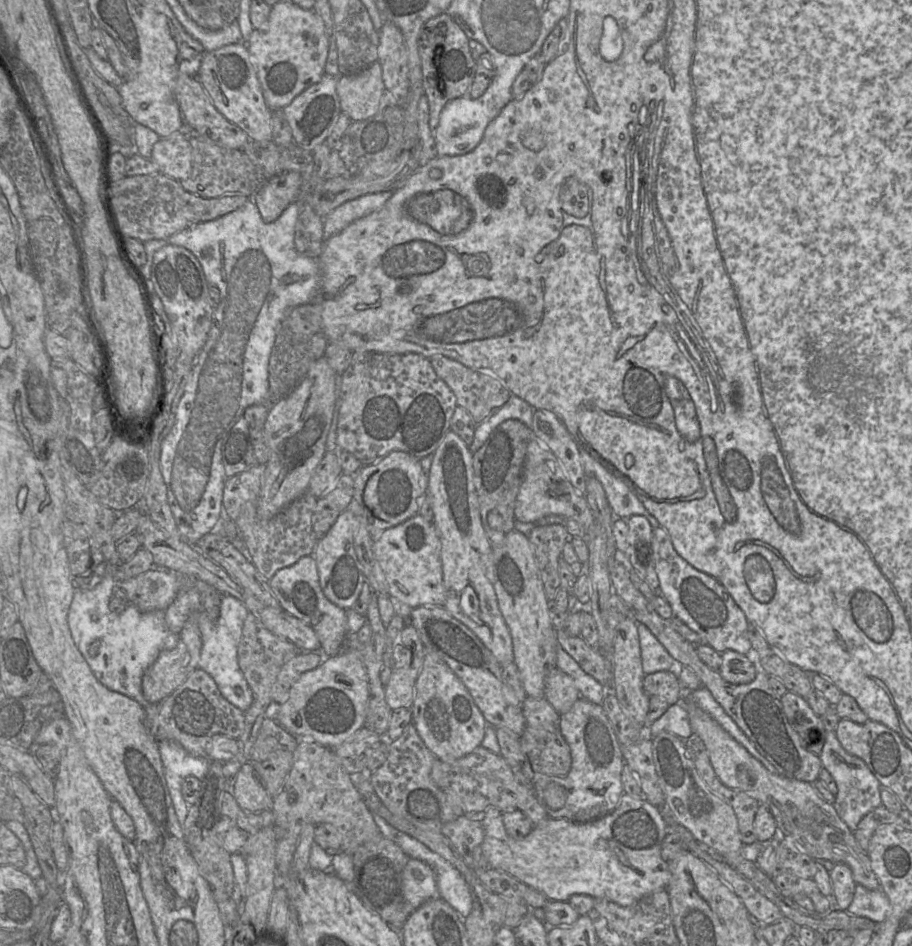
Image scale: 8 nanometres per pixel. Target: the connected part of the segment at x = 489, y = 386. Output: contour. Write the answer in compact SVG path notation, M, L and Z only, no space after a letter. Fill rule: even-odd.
M434 355L430 359L436 374L449 386L461 406L471 415L477 424L498 412L510 399L510 391L496 378L473 370L464 364L443 355Z

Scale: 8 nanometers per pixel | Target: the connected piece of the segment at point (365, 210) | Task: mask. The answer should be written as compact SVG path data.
M393 191L366 194L349 200L332 210L324 218L325 240L339 233L353 221L381 208L392 196Z

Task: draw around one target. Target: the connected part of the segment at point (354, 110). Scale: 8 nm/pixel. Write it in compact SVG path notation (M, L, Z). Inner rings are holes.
M376 62L355 75L340 75L337 78L336 91L342 113L352 121L374 116L386 91L380 63Z

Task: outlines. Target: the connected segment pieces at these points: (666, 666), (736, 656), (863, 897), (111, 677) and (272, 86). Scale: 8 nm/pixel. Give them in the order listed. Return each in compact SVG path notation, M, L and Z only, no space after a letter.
M638 624L638 636L644 673L670 671L676 660L645 625Z
M727 650L722 652L722 663L717 671L726 681L746 684L752 682L762 670L746 654Z
M857 885L852 903L846 912L865 917L875 923L885 921L891 911L891 904L886 894L880 889L869 890Z
M112 566L110 574L93 589L76 588L68 613L68 624L75 644L86 659L94 676L108 689L125 695L146 707L149 702L142 692L142 677L147 668L156 660L163 650L173 649L178 643L177 634L170 632L165 620L165 611L140 610L135 604L129 602L126 610L120 614L111 612L109 601L114 596L114 590L118 585L114 577Z
M282 1L271 6L268 21L244 40L256 69L264 99L271 109L283 109L325 74L330 38L324 22L311 10Z

